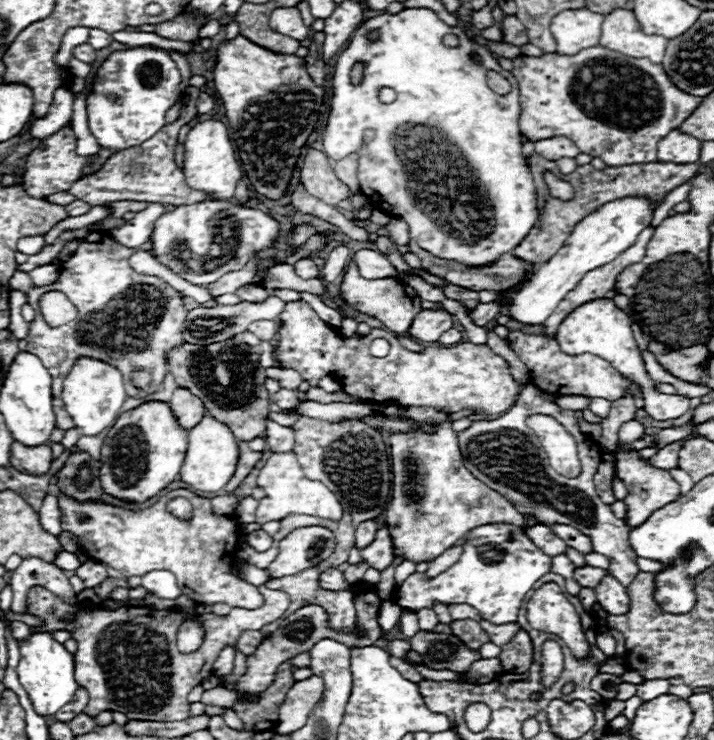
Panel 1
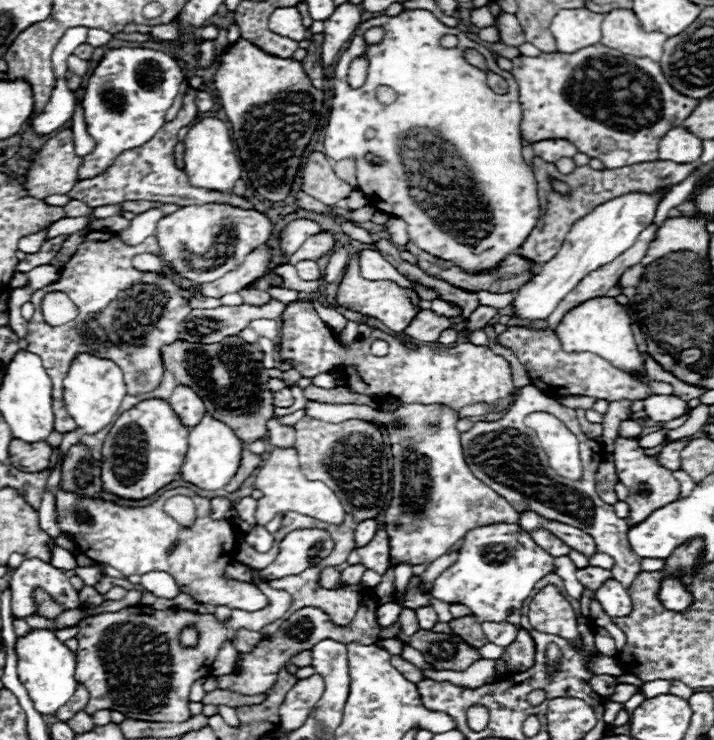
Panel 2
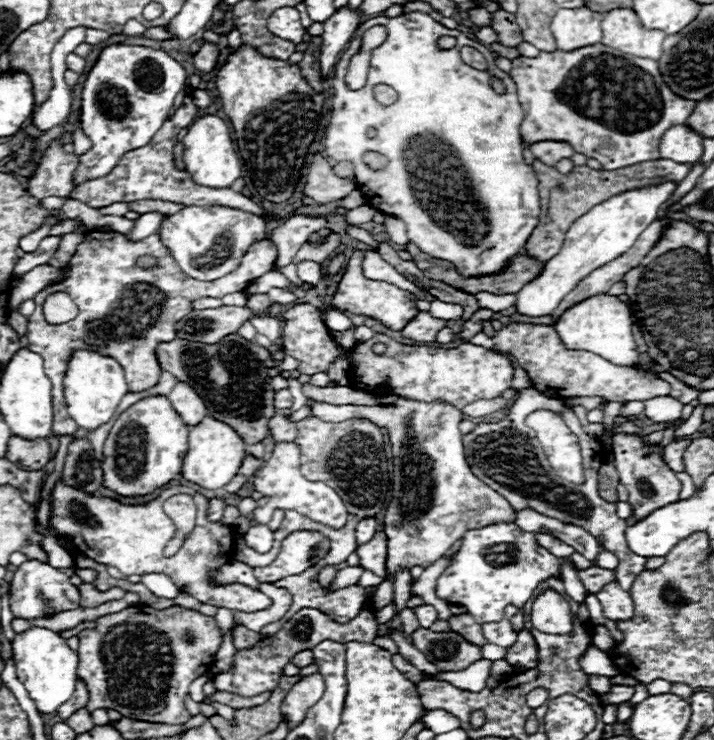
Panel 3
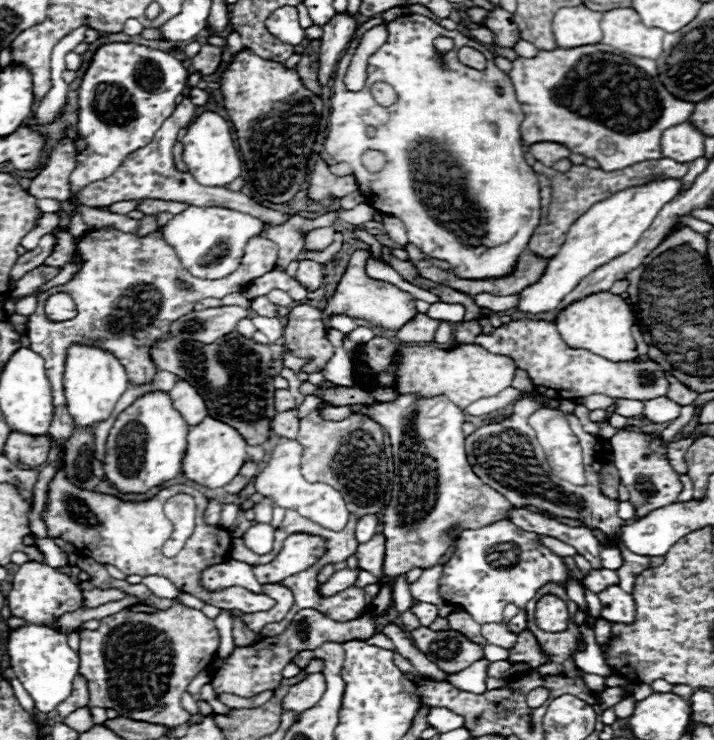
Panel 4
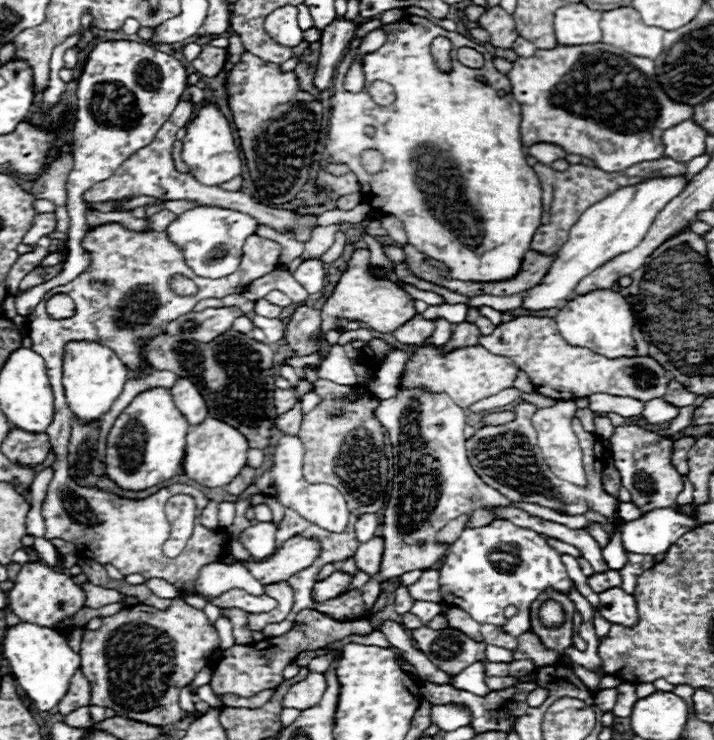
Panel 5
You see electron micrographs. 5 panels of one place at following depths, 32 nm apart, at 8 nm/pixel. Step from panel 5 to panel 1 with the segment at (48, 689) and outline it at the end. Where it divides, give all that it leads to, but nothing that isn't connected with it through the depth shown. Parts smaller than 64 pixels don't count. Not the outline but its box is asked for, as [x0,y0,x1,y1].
[16,632,80,716]

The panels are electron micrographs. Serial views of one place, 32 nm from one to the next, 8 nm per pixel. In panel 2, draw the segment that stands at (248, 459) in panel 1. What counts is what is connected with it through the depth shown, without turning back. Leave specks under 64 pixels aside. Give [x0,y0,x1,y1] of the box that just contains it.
[224,444,262,492]

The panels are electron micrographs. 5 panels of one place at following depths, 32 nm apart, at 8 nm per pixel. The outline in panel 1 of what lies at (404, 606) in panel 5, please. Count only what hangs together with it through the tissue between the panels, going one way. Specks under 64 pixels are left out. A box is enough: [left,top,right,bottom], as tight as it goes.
[396,560,416,582]

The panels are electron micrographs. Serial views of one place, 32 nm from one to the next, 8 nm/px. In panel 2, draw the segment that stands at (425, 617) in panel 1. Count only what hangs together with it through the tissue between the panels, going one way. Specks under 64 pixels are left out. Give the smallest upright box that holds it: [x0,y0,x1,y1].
[416,606,438,630]

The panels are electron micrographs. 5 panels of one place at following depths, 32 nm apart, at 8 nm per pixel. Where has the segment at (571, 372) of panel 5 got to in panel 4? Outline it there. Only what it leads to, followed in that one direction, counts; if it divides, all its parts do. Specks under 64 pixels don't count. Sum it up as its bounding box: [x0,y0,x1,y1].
[476,320,668,400]

